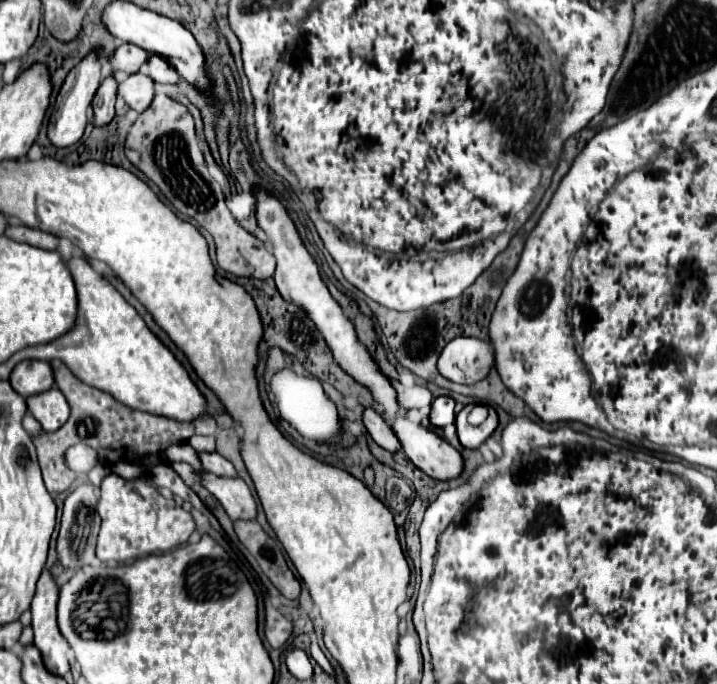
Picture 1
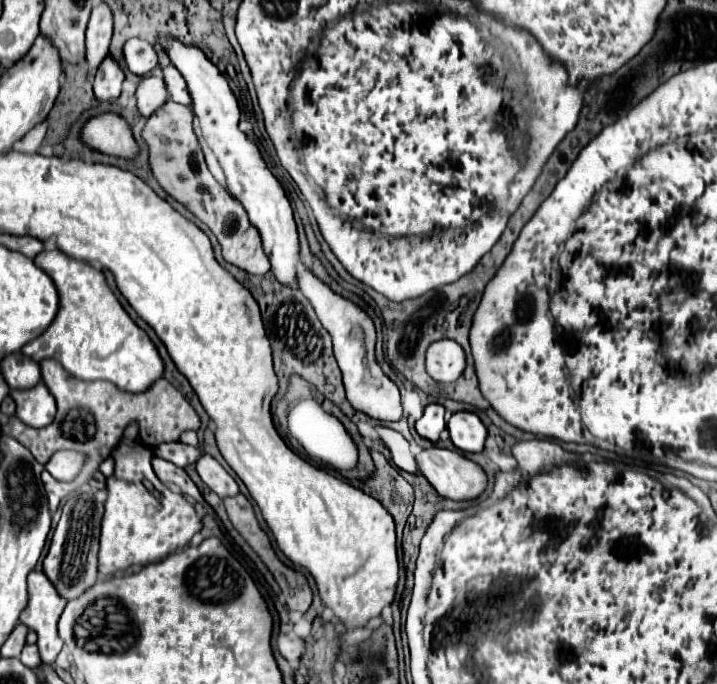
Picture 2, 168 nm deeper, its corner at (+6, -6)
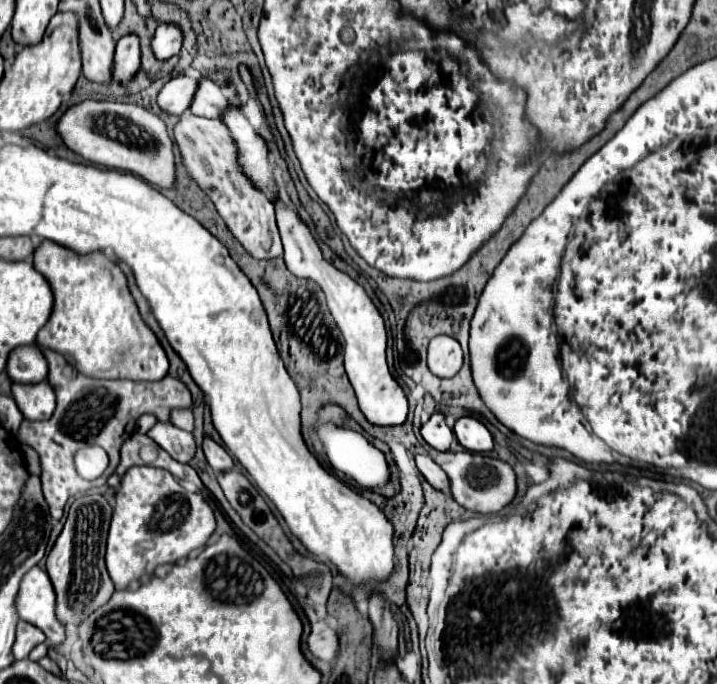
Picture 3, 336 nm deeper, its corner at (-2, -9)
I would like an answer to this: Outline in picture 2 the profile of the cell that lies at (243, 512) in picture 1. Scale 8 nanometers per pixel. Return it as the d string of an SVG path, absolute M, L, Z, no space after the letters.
M203 454L199 460L197 460L197 472L199 476L203 478L203 482L219 494L219 498L225 498L225 496L233 496L239 492L239 486L235 482L235 478L209 454Z

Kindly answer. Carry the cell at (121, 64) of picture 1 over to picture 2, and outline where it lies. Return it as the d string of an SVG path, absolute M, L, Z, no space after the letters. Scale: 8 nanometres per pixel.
M131 38L125 44L125 62L133 74L145 76L159 64L159 54L151 42L143 38Z

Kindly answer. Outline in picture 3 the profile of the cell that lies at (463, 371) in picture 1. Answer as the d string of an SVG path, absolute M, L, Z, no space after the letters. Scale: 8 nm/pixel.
M439 335L439 337L431 339L427 365L429 365L431 373L437 377L445 377L445 379L455 377L463 367L461 345L449 335Z

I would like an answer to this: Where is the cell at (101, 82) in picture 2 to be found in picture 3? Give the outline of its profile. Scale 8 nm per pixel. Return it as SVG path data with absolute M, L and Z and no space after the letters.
M125 35L117 41L115 61L113 61L113 81L127 85L139 69L139 39L135 35Z

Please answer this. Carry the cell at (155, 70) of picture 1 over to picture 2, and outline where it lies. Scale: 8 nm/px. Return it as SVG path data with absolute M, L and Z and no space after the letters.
M165 66L165 68L163 68L163 78L165 78L167 90L169 90L169 98L171 98L173 102L179 102L179 104L185 104L185 106L191 106L191 104L193 104L191 94L189 94L189 90L187 90L187 82L183 80L183 76L179 74L177 68Z

